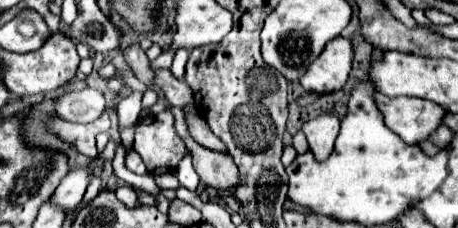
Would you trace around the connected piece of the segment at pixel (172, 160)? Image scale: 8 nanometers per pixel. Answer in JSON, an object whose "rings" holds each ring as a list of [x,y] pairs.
{"rings":[[[170,111],[159,113],[154,119],[150,124],[136,125],[132,149],[140,155],[150,175],[162,175],[174,171],[184,157],[184,141],[174,129]]]}

